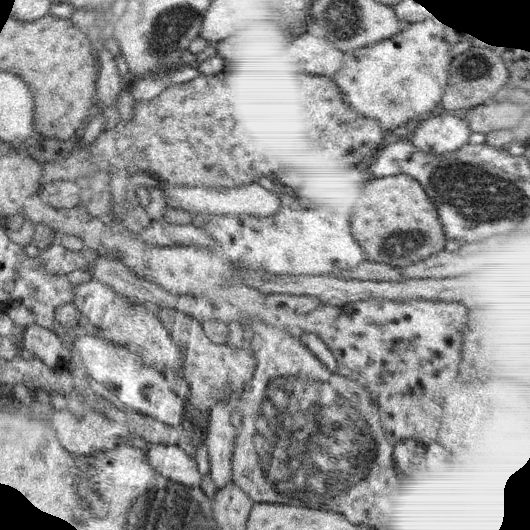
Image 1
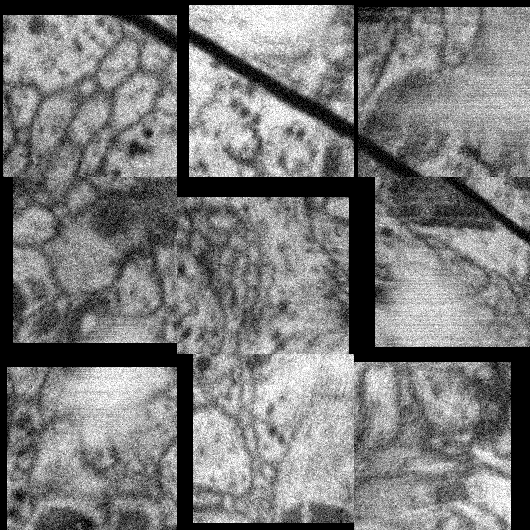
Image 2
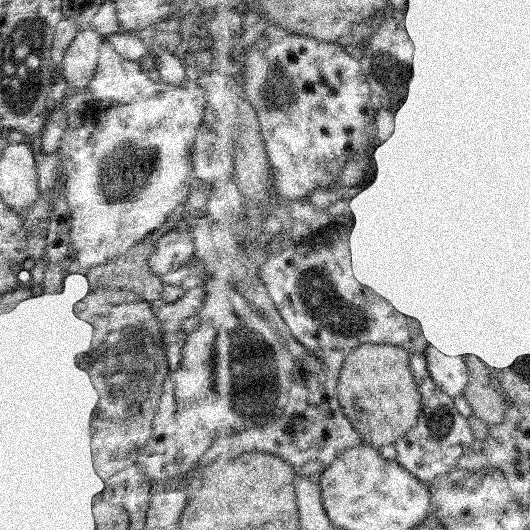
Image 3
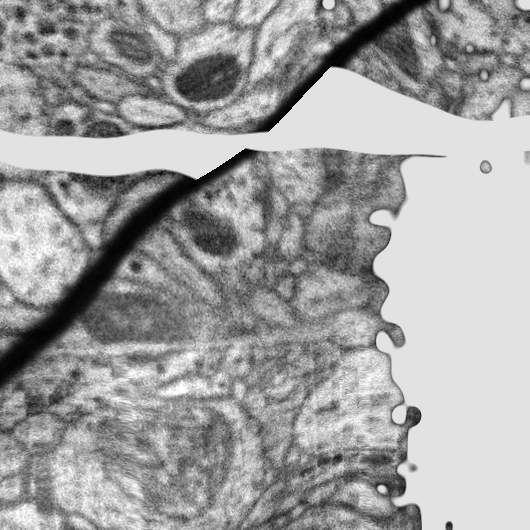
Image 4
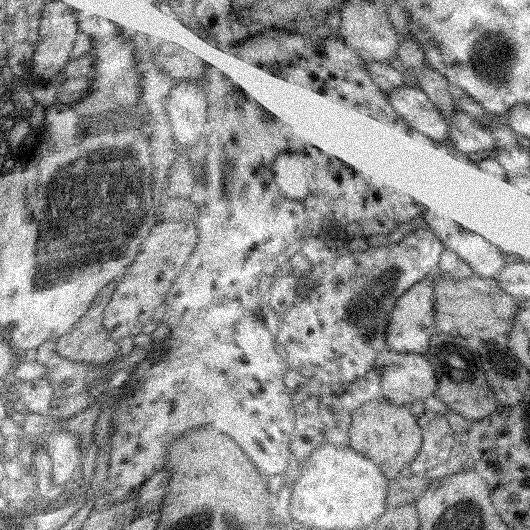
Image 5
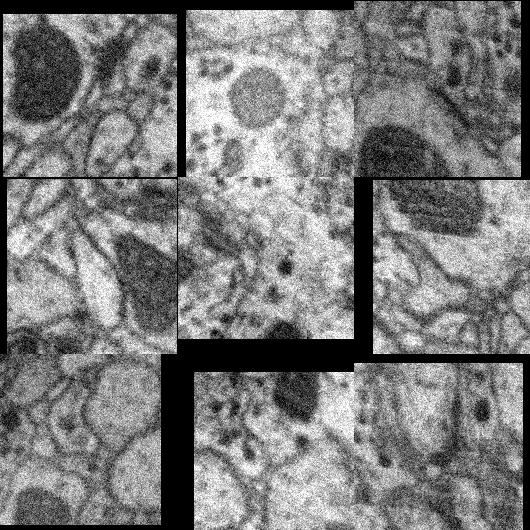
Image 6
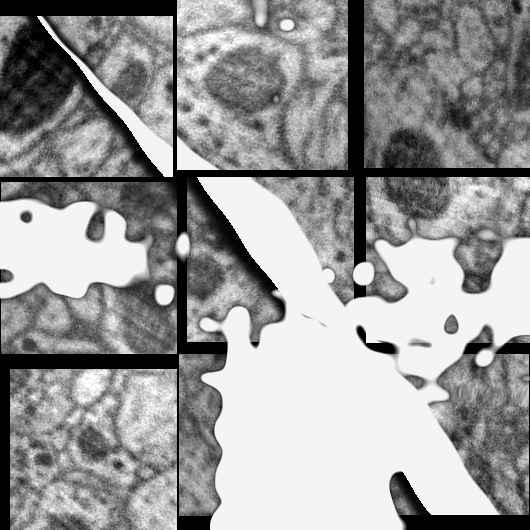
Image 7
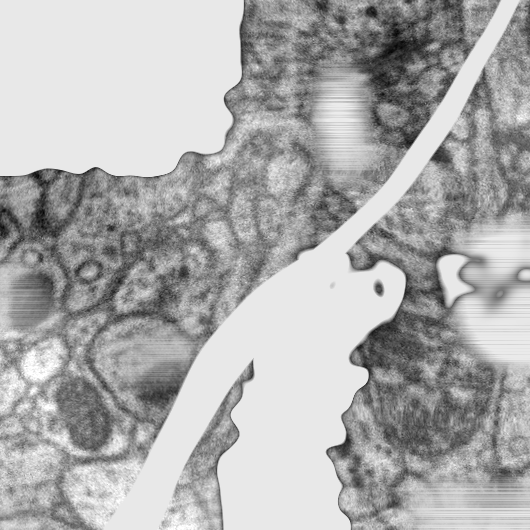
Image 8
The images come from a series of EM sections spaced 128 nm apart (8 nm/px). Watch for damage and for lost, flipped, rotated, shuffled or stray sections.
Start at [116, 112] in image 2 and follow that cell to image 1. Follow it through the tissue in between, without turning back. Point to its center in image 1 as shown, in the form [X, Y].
[231, 11]

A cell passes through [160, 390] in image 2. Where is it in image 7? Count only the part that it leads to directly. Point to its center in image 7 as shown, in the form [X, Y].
[92, 381]

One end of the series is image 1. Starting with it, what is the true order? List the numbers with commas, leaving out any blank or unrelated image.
1, 8, 4, 3, 7, 6, 5, 2

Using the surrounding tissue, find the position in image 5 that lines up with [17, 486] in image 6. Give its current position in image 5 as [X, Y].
[480, 497]

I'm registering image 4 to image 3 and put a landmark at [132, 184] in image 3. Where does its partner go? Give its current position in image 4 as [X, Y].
[360, 403]

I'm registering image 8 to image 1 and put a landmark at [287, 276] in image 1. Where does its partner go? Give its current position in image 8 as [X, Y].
[244, 272]

